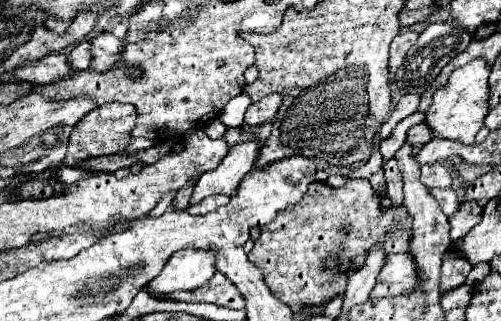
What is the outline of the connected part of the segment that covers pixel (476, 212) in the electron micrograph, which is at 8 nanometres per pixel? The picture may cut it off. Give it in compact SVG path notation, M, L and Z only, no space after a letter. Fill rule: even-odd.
M464 201L460 205L460 209L454 215L450 215L448 219L450 219L450 225L452 225L450 237L452 237L452 241L456 241L456 239L464 237L474 225L480 223L482 207L476 201Z

